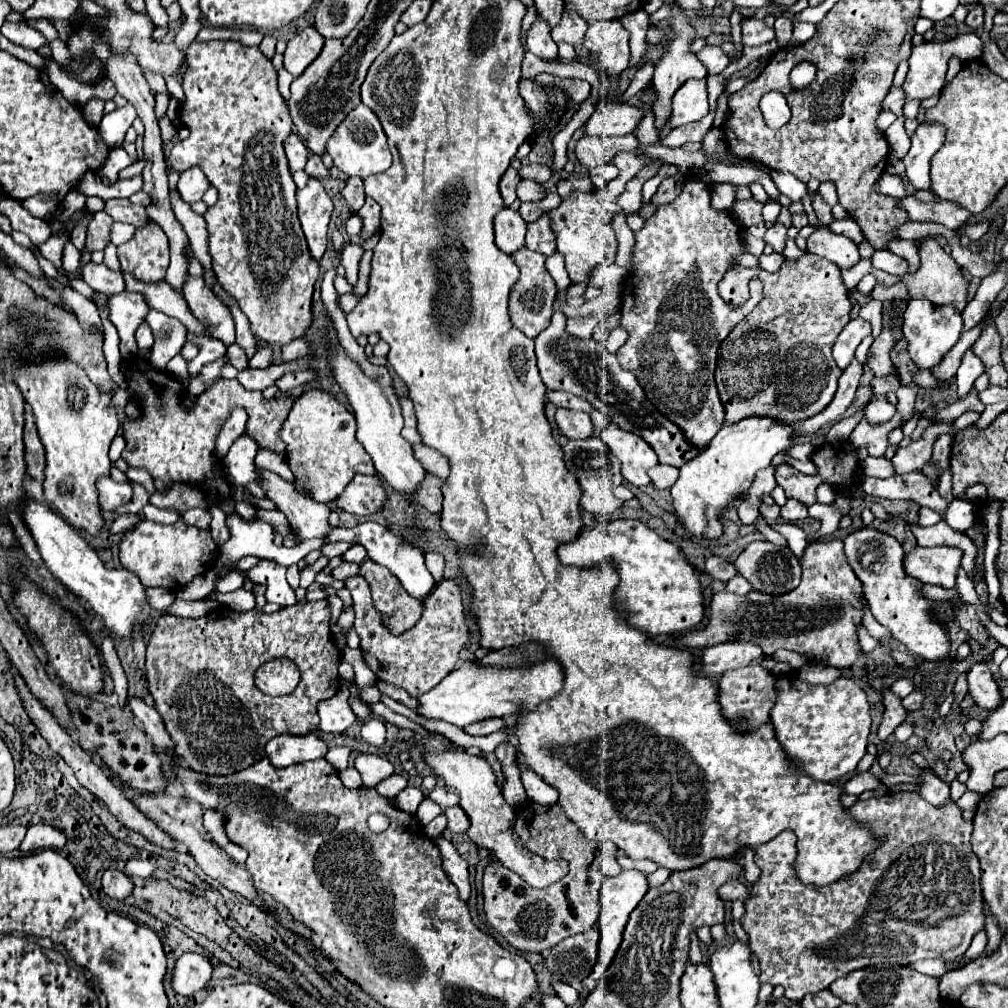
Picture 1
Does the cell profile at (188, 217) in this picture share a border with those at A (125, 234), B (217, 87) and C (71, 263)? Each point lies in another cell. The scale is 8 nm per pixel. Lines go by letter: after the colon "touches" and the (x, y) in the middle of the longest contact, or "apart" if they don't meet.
A: apart
B: touches (207, 242)
C: apart

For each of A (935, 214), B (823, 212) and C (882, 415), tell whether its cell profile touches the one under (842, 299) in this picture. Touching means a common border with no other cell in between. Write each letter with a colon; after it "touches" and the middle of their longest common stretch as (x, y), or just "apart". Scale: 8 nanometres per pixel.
A: apart
B: apart
C: apart

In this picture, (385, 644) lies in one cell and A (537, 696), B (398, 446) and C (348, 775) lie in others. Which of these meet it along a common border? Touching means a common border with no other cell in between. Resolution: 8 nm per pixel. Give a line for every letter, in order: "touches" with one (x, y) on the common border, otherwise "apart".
A: touches (436, 683)
B: apart
C: apart

